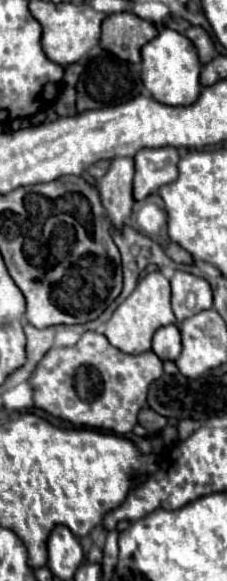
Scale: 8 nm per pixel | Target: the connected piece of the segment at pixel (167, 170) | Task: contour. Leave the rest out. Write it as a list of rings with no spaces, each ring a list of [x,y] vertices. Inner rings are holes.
[[[174,147],[138,151],[134,157],[134,199],[142,201],[162,185],[172,183],[178,177],[178,159],[180,155]]]

